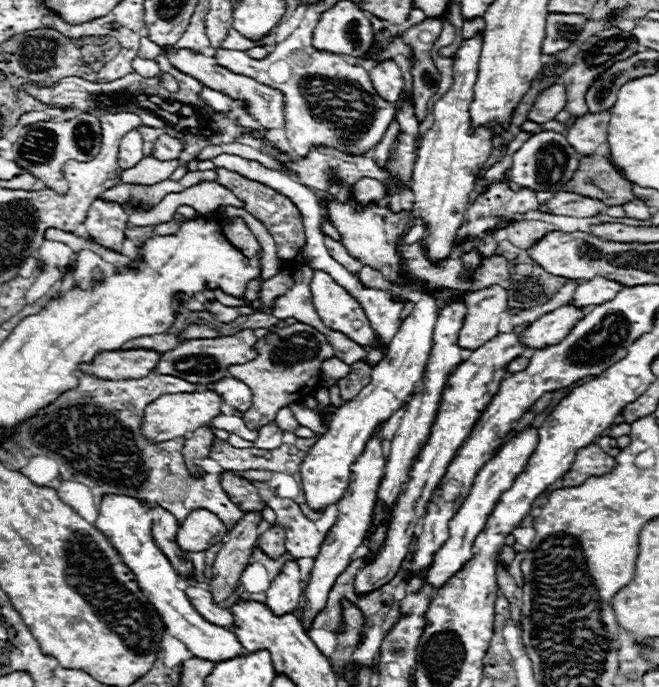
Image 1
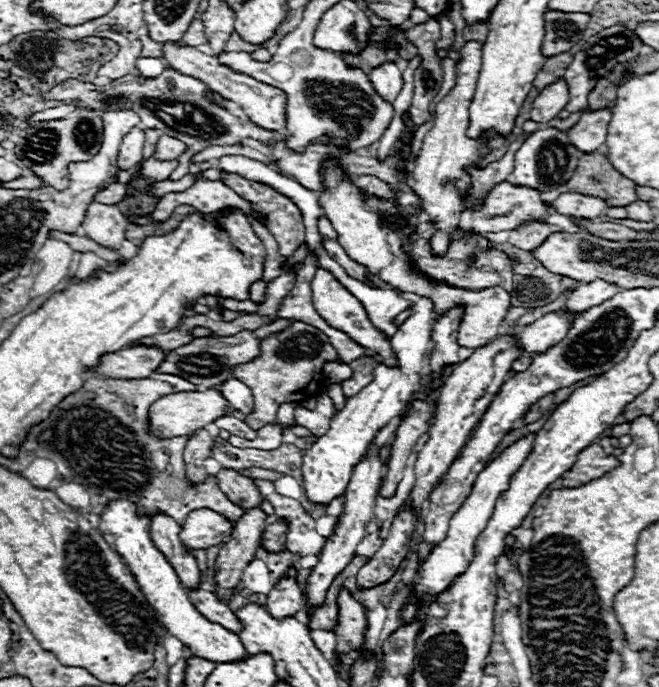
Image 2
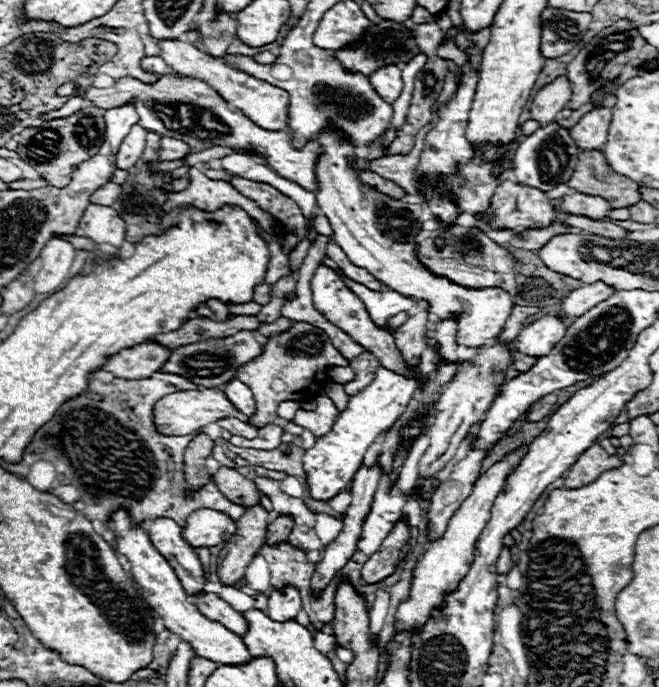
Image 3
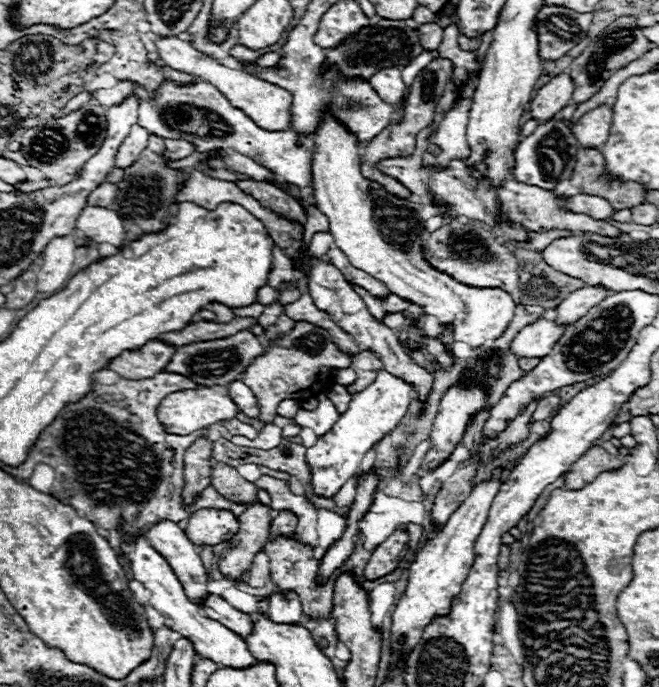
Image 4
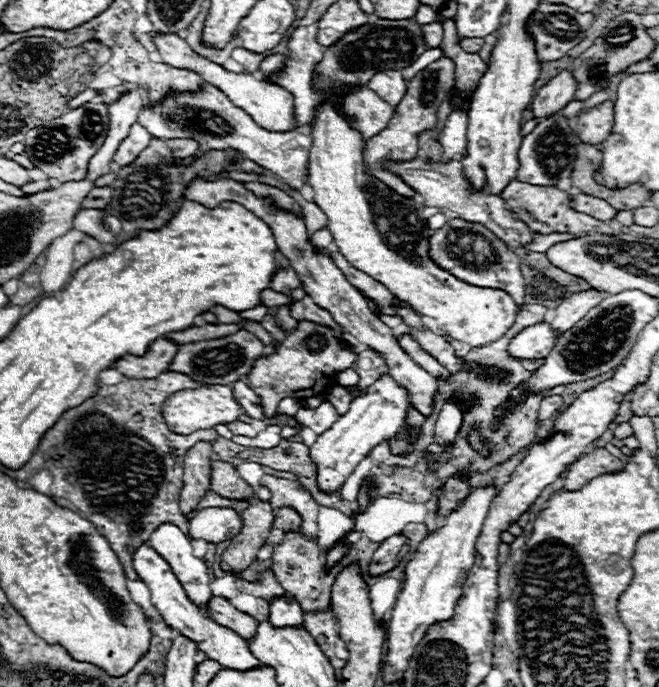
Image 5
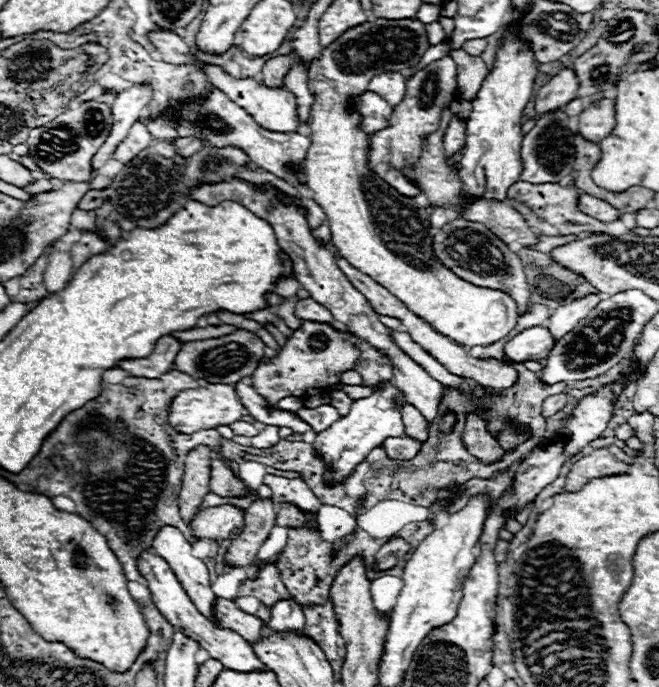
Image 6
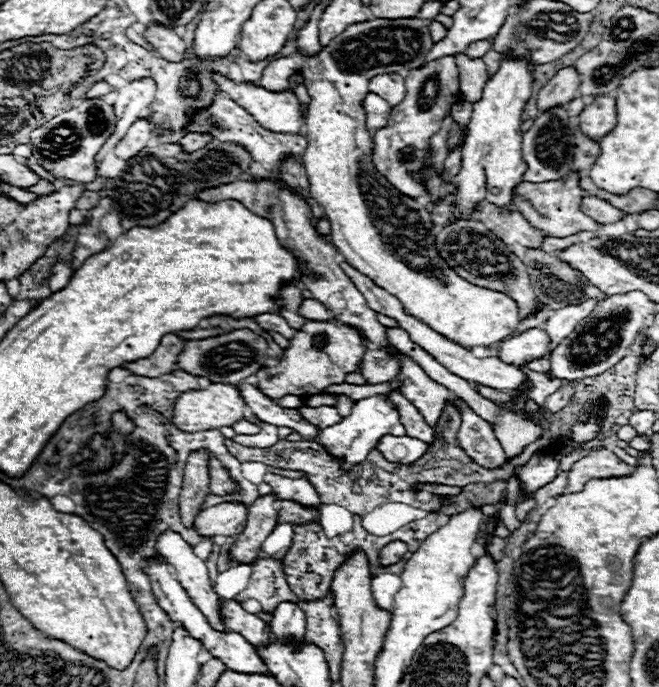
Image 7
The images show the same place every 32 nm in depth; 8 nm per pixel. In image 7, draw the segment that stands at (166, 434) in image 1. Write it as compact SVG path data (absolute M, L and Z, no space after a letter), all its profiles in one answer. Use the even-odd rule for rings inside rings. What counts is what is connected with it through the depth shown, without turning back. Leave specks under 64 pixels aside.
M212 384L206 390L190 390L182 394L174 408L174 424L180 430L186 432L198 432L198 430L212 430L222 426L232 426L244 418L246 402L238 390L238 386L232 384Z

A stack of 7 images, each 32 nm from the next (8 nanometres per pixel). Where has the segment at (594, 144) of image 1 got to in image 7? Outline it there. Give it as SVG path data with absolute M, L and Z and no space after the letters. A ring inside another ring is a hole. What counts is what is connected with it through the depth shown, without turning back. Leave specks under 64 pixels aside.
M594 96L580 114L580 128L590 138L600 140L616 126L616 100L612 96Z

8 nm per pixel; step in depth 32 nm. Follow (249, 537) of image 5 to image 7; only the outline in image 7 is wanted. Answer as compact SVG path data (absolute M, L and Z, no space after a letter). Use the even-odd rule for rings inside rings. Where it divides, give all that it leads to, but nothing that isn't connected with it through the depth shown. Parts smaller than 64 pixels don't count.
M268 494L268 496L260 496L258 500L254 500L250 504L246 528L236 536L236 542L230 550L232 558L236 558L244 564L256 560L264 540L278 524L276 502L278 502L276 494Z

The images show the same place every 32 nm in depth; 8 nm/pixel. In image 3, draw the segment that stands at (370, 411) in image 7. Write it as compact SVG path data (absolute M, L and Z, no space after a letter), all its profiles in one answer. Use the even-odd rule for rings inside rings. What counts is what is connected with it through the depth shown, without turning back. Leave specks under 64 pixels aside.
M382 368L376 372L376 378L370 386L350 396L346 410L338 414L332 430L322 438L318 438L316 444L308 448L308 454L304 454L304 470L308 474L312 498L330 500L352 480L366 450L374 444L374 440L382 432L390 430L394 422L404 414L416 388L418 386L414 380L406 380L404 376Z

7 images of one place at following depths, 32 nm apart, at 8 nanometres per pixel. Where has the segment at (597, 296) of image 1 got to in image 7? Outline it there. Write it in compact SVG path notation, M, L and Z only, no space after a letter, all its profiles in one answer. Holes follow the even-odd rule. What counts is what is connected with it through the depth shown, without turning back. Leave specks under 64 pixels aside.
M586 300L582 304L572 304L572 306L566 306L566 308L560 308L560 310L554 310L554 314L548 318L544 330L550 338L550 344L548 344L548 354L550 356L556 346L568 336L574 332L574 328L578 326L580 320L584 320L596 306L596 300Z

